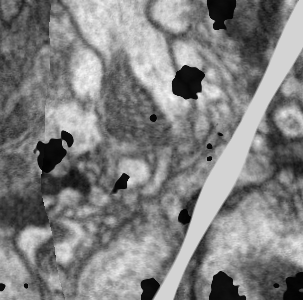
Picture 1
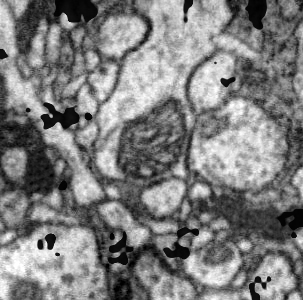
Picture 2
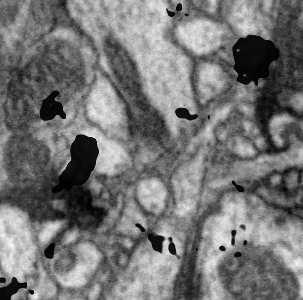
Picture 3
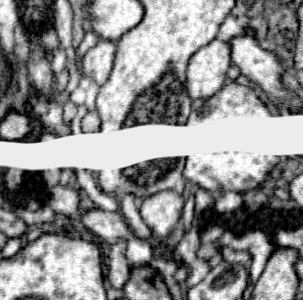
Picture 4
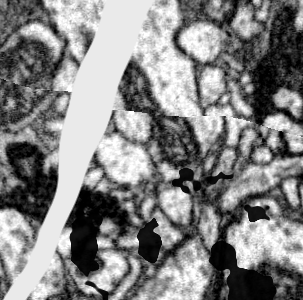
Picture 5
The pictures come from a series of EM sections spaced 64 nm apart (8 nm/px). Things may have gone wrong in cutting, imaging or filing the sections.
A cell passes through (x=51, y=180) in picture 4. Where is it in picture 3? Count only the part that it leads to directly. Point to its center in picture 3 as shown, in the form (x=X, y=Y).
(x=238, y=146)

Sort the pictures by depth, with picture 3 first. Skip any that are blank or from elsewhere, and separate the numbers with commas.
3, 5, 1, 4, 2

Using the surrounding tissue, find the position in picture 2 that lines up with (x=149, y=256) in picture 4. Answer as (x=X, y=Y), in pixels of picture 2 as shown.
(x=148, y=230)

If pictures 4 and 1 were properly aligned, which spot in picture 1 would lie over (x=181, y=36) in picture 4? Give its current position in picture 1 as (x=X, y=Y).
(x=114, y=37)

